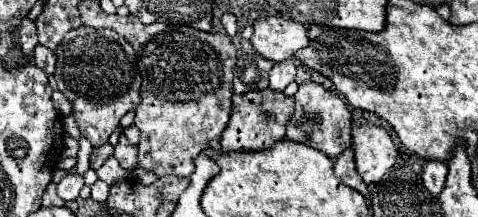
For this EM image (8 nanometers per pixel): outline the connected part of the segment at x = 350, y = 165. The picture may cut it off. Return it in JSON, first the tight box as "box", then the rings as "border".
{"box":[334,147,368,197],"border":[[[348,147],[344,153],[340,153],[340,155],[336,157],[334,175],[336,175],[344,185],[350,185],[352,189],[356,189],[356,191],[360,191],[364,197],[368,197],[368,187],[366,187],[366,183],[358,177],[358,171],[356,171],[356,167],[354,167],[352,147]]]}

